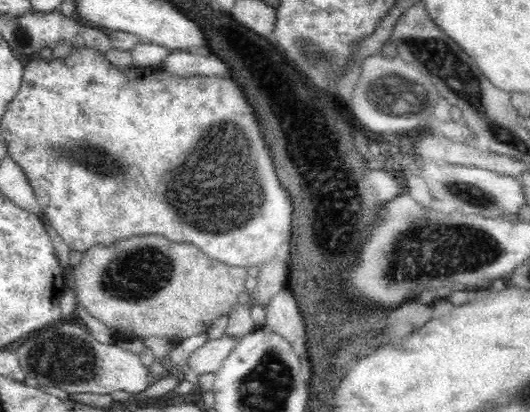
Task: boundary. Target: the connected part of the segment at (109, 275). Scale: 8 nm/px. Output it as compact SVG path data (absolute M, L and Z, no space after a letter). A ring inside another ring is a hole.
M141 233L137 236L123 237L123 240L117 240L113 244L101 245L99 243L90 246L89 250L85 252L83 256L83 264L74 266L74 278L75 278L75 300L83 305L83 308L99 322L102 322L110 331L111 336L115 339L133 339L133 338L151 338L151 336L159 336L159 338L167 338L174 344L177 342L183 342L191 336L197 336L207 332L211 326L221 316L228 318L232 317L232 312L239 297L242 296L245 290L245 282L247 282L247 269L241 267L231 267L227 264L223 264L217 260L213 260L205 253L201 252L201 249L197 249L197 246L191 245L185 242L185 244L175 244L175 242L167 242L165 238L157 236L155 233Z

